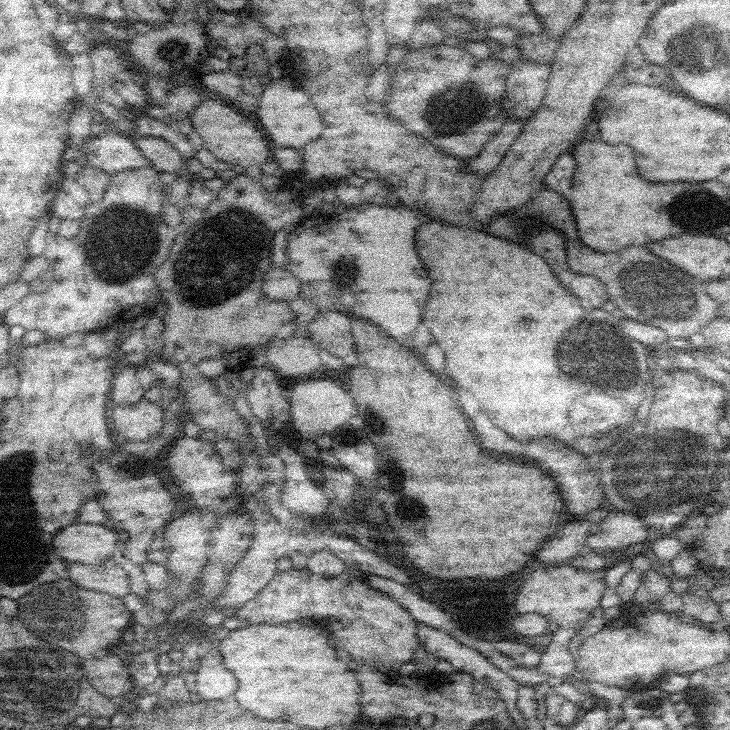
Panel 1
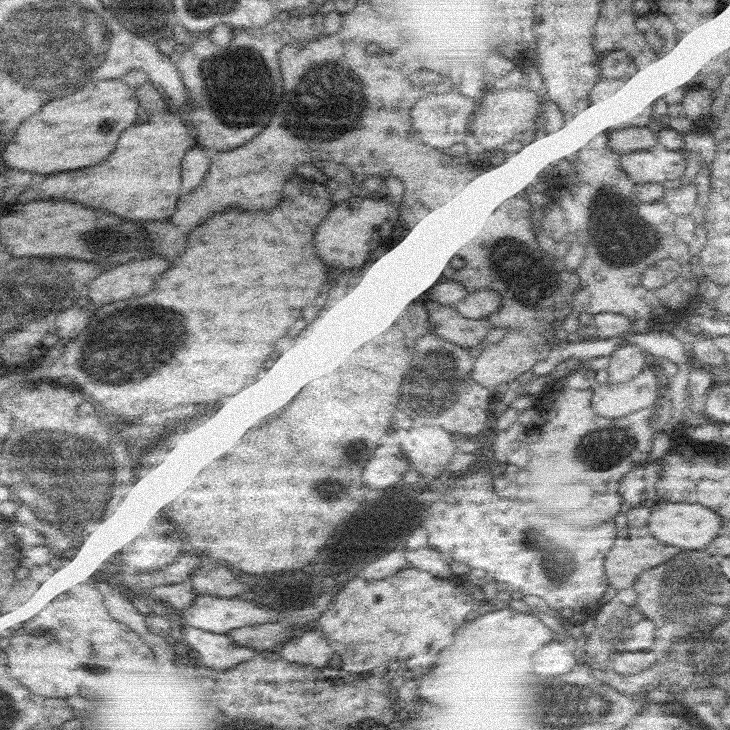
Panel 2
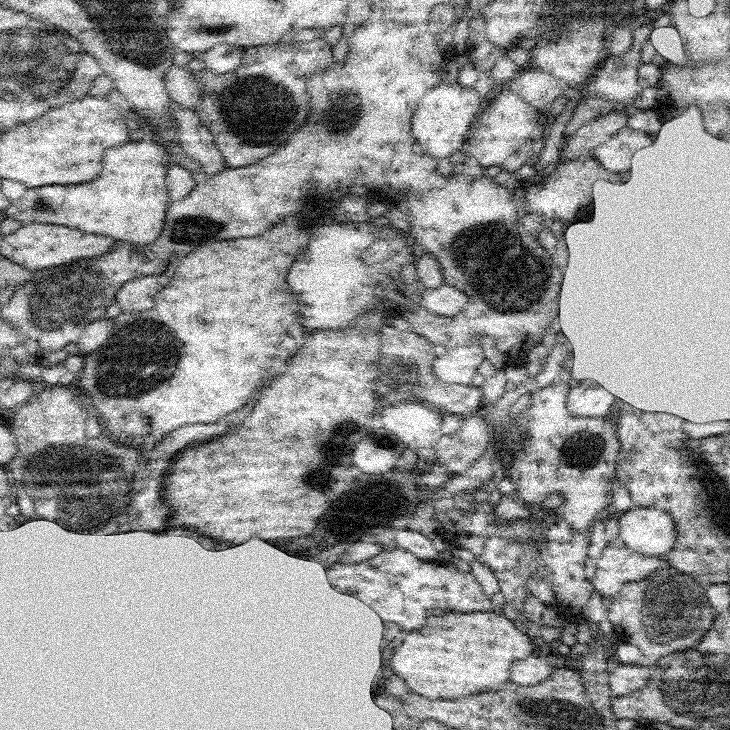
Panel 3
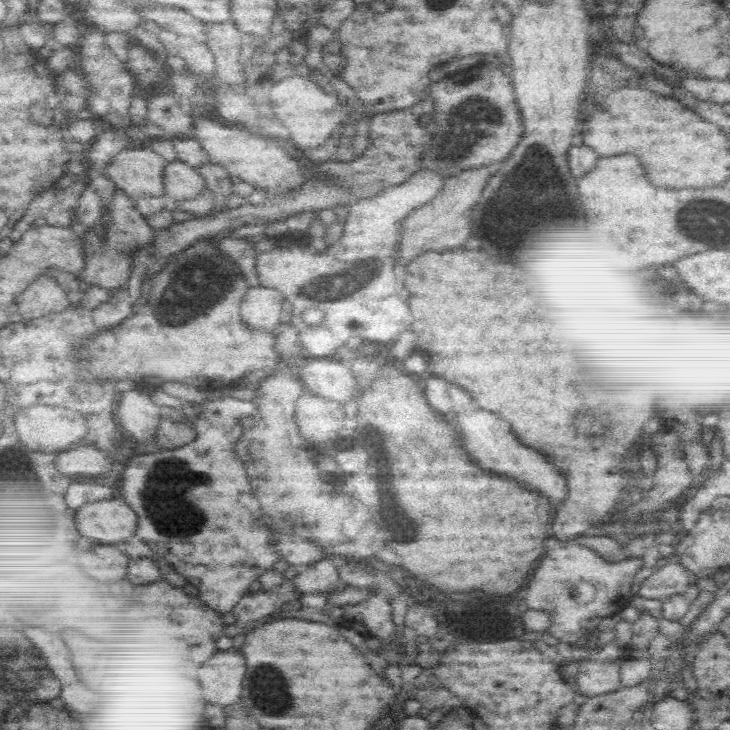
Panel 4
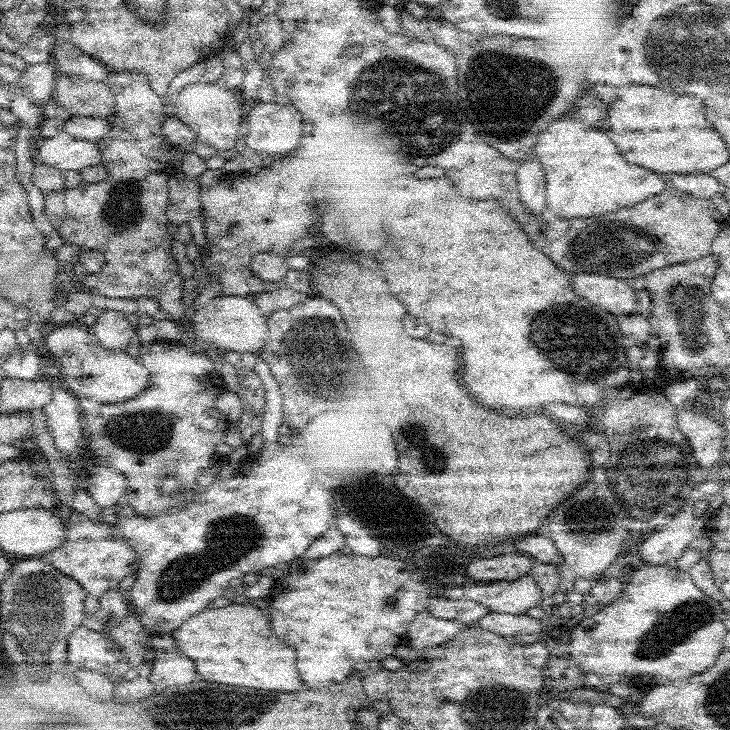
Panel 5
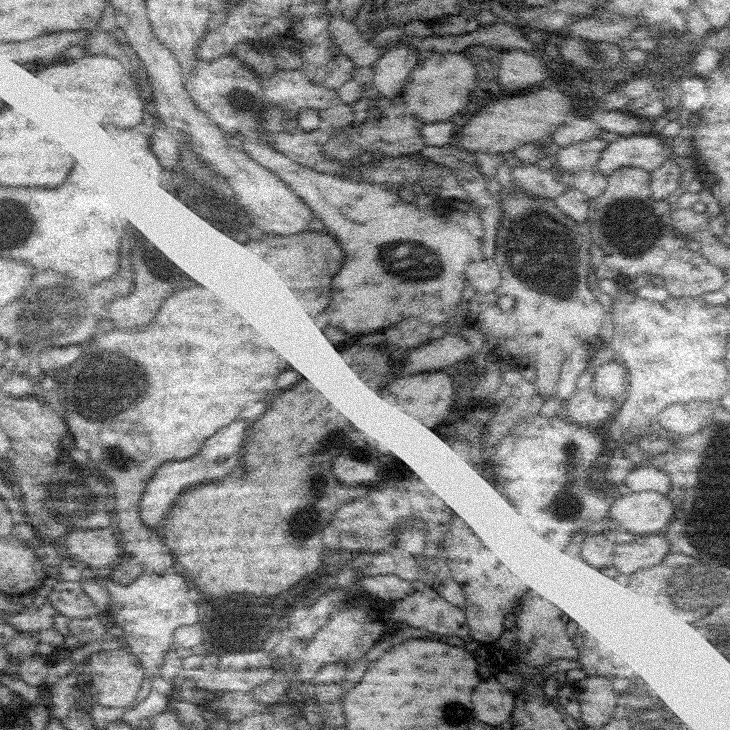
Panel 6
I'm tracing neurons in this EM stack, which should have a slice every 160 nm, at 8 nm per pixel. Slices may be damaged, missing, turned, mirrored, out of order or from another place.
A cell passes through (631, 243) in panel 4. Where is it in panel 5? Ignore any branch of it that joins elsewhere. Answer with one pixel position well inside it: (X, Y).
(585, 175)

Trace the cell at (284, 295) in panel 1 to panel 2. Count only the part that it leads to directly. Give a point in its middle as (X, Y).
(478, 305)

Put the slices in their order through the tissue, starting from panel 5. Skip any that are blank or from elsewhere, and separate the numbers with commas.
5, 2, 3, 1, 6, 4

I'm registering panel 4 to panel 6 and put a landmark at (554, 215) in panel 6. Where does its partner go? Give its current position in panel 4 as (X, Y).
(192, 236)

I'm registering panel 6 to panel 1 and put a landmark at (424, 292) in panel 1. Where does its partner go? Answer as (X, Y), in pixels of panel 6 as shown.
(333, 286)

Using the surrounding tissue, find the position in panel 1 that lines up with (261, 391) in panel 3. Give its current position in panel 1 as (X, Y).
(460, 392)

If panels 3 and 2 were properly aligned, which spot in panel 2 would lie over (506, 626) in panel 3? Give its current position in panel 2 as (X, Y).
(517, 624)

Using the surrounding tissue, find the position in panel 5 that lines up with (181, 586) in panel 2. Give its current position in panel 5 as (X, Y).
(556, 567)

